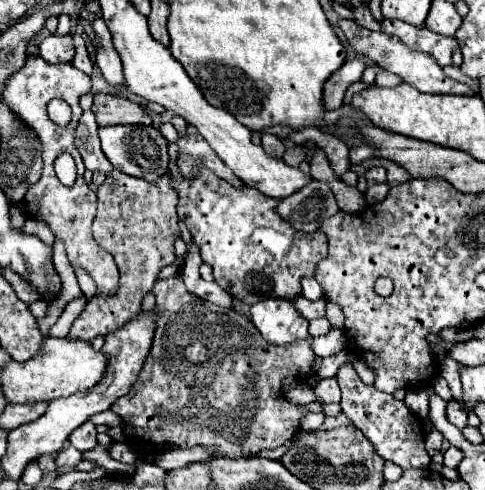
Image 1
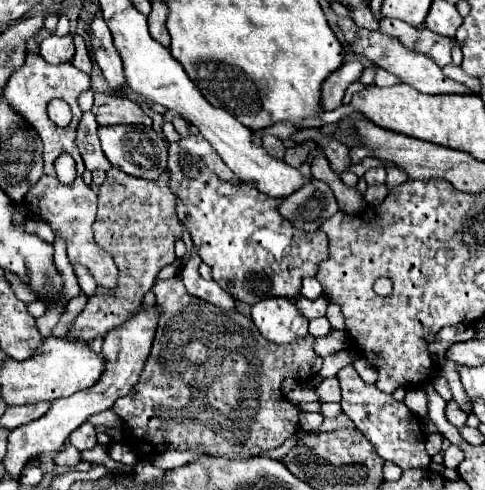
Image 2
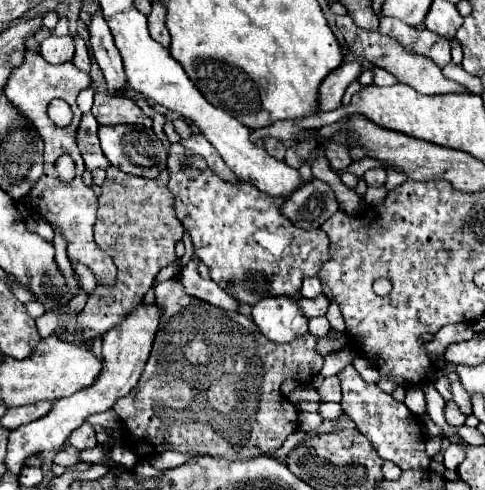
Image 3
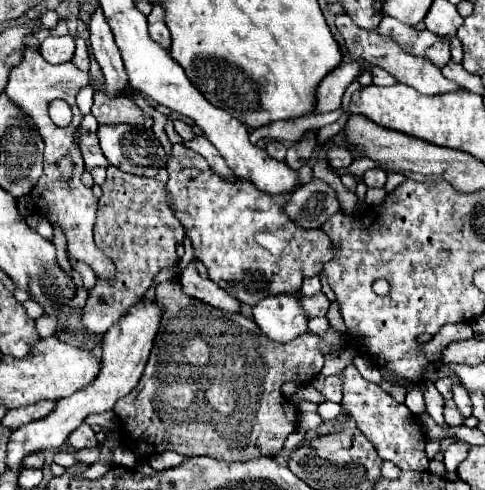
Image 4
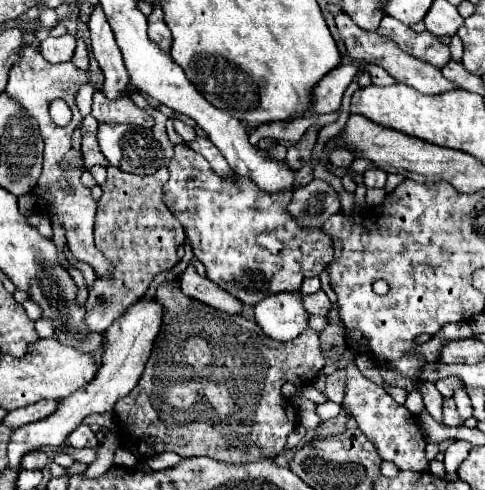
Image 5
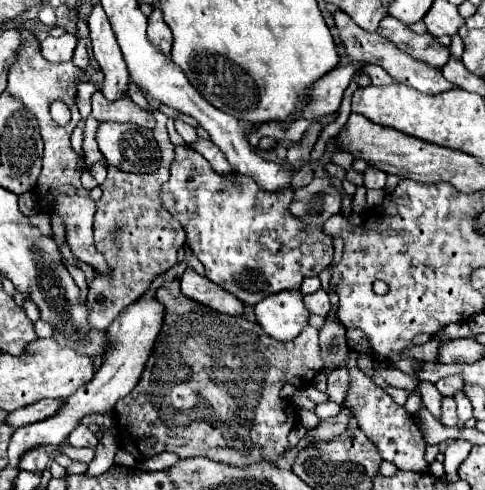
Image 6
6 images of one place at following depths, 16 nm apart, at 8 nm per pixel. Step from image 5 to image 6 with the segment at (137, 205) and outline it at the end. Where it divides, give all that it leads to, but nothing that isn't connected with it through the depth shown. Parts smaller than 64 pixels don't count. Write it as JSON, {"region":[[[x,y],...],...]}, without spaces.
{"region":[[[152,112],[156,116],[156,128],[154,128],[154,138],[158,142],[158,148],[162,150],[162,162],[158,172],[152,174],[126,174],[114,166],[108,168],[108,178],[100,184],[102,188],[102,198],[96,202],[96,216],[94,216],[94,244],[96,250],[108,260],[108,272],[112,274],[100,274],[94,270],[94,278],[90,282],[90,292],[88,292],[88,308],[90,308],[90,316],[88,316],[88,324],[92,328],[98,330],[106,330],[110,326],[110,322],[132,302],[136,302],[148,288],[150,282],[166,272],[168,268],[172,268],[176,264],[176,252],[184,246],[186,242],[186,234],[184,228],[180,226],[180,222],[162,206],[160,202],[160,188],[162,184],[168,180],[168,170],[172,164],[172,156],[174,156],[174,144],[168,138],[166,132],[166,120],[168,116],[164,116],[162,112]]]}

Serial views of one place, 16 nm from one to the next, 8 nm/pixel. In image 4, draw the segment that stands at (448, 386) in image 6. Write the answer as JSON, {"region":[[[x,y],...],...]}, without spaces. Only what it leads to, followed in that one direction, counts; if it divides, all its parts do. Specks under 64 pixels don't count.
{"region":[[[444,377],[438,379],[434,385],[436,386],[437,390],[442,394],[445,400],[451,399],[453,396],[452,387],[455,381],[450,377]]]}

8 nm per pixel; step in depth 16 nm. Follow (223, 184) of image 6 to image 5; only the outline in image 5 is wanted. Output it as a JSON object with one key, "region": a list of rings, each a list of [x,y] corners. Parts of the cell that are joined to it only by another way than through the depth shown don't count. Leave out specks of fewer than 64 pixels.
{"region":[[[174,146],[174,158],[172,158],[172,164],[170,164],[170,180],[164,184],[164,204],[166,204],[166,208],[180,220],[180,224],[184,226],[184,230],[186,230],[186,238],[188,238],[188,242],[190,242],[190,246],[192,246],[192,252],[194,252],[194,256],[206,266],[206,276],[212,280],[212,282],[216,282],[220,288],[224,288],[226,292],[230,292],[232,296],[236,296],[238,300],[242,300],[244,304],[250,304],[250,306],[254,306],[254,304],[258,304],[260,300],[264,300],[266,296],[270,296],[270,294],[278,294],[278,292],[286,292],[286,290],[300,290],[300,284],[302,284],[302,280],[304,278],[308,278],[308,276],[318,276],[330,262],[332,262],[332,240],[330,240],[330,236],[326,236],[320,228],[304,228],[302,224],[298,224],[290,214],[288,214],[288,210],[286,210],[286,206],[290,204],[290,200],[292,200],[292,190],[284,190],[284,192],[276,192],[276,194],[268,194],[268,192],[262,192],[256,184],[254,184],[254,180],[250,180],[250,178],[244,178],[244,176],[230,176],[230,178],[222,178],[222,176],[218,176],[212,168],[210,168],[210,164],[208,164],[208,160],[204,160],[204,156],[200,156],[200,154],[196,154],[196,152],[192,152],[190,148],[186,148],[186,146]]]}

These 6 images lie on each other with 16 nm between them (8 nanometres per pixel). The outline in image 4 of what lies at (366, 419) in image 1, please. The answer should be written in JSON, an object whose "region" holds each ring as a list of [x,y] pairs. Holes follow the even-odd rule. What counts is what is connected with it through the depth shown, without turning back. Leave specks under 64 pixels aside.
{"region":[[[348,364],[344,372],[346,374],[344,374],[342,408],[350,418],[356,420],[358,428],[364,432],[364,436],[378,450],[380,458],[394,462],[400,470],[418,470],[418,472],[428,470],[428,458],[426,458],[426,452],[424,452],[426,440],[424,440],[424,434],[422,434],[420,424],[416,422],[414,414],[404,404],[398,404],[380,386],[364,380],[354,364]],[[360,400],[368,400],[368,402],[360,408]]]}

